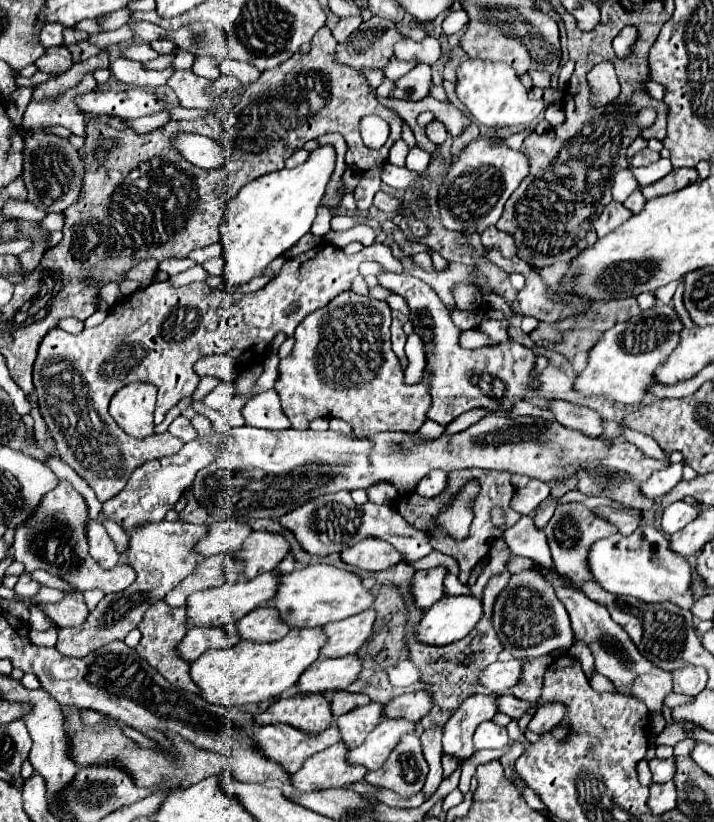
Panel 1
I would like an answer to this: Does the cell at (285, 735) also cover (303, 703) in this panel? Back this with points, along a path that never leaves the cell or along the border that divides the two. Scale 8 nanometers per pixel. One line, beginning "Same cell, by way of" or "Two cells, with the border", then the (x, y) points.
Two cells, with the border (259, 726), (283, 723), (296, 726), (296, 729), (304, 730), (304, 733), (322, 733), (323, 730), (335, 724)

